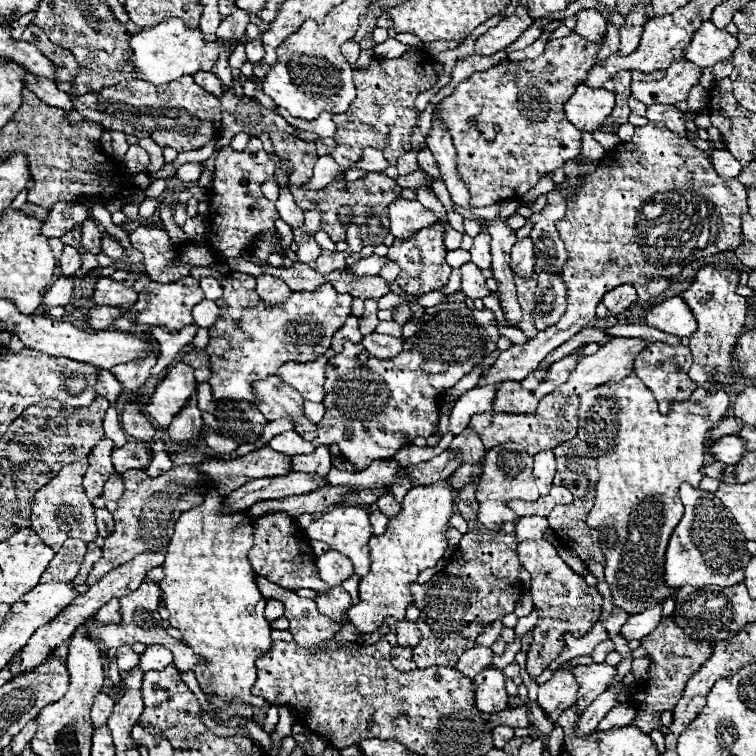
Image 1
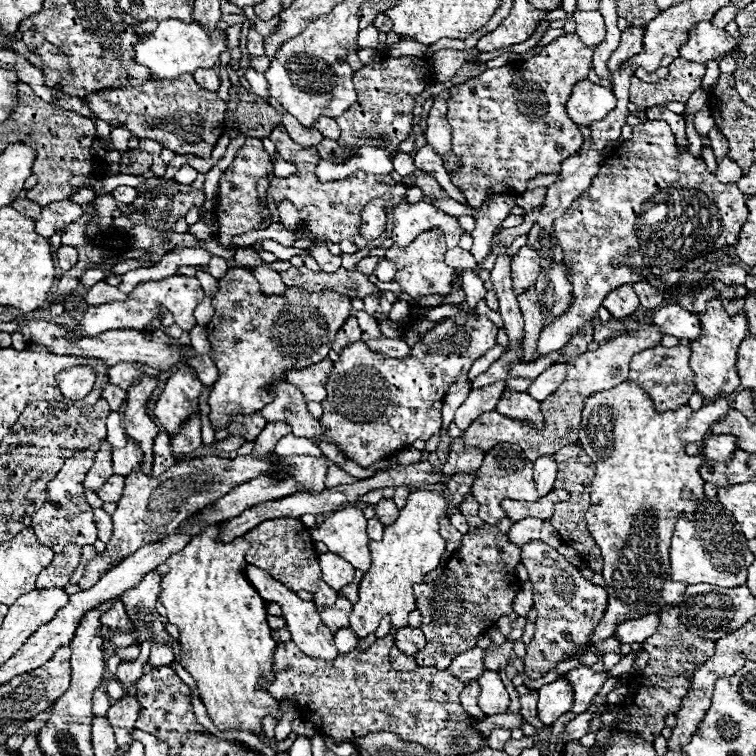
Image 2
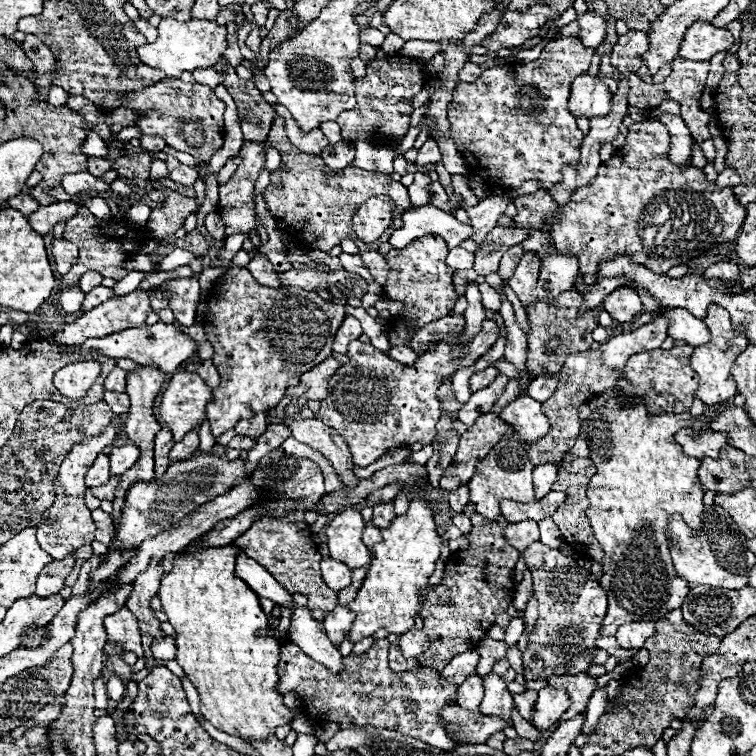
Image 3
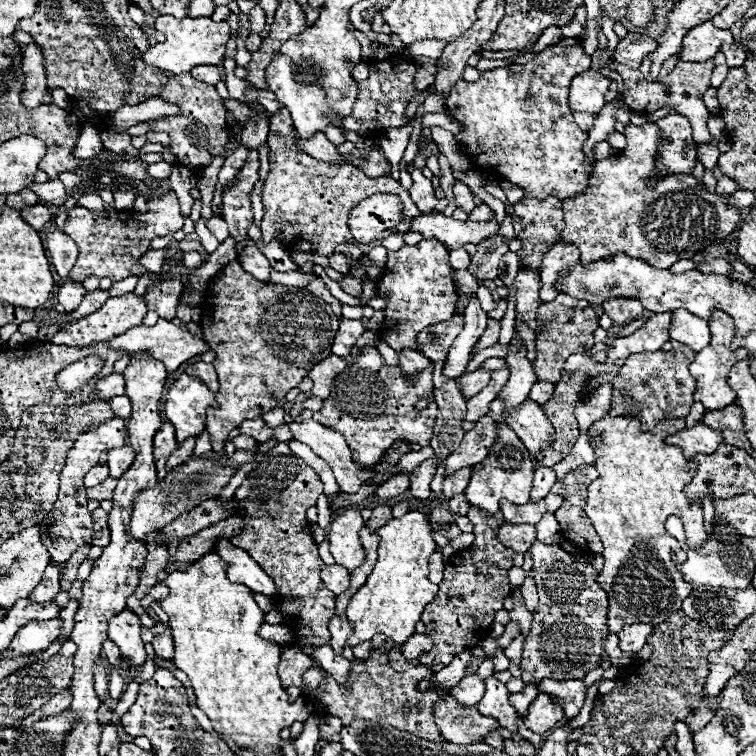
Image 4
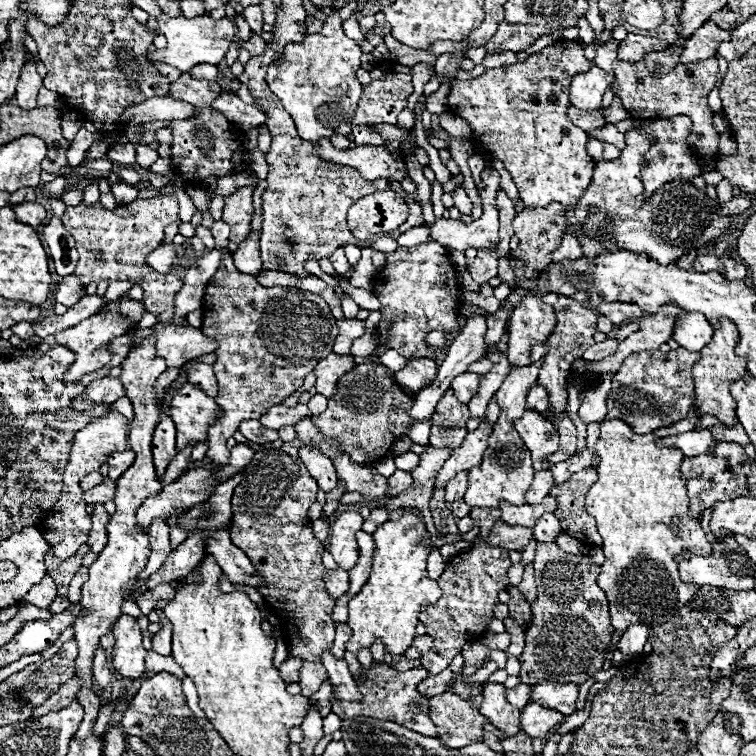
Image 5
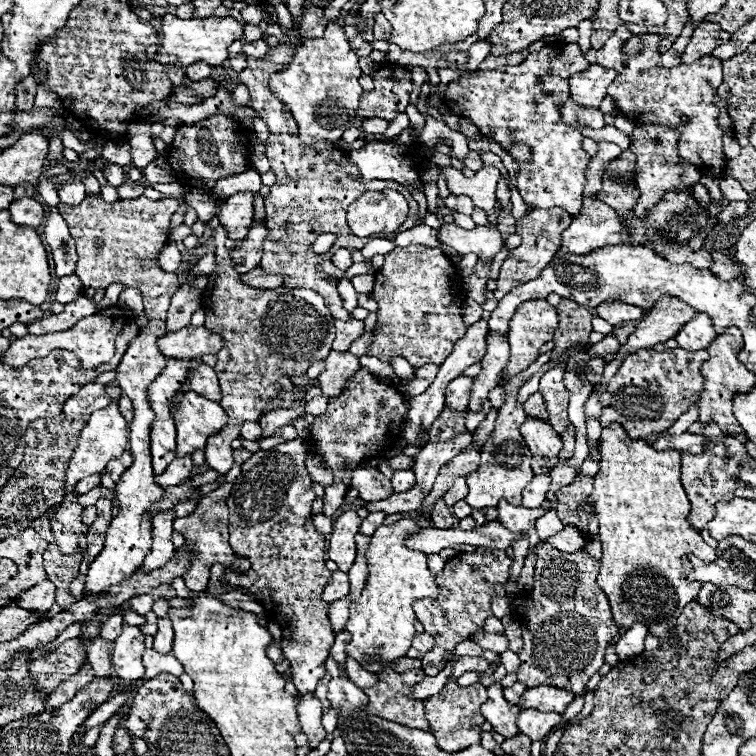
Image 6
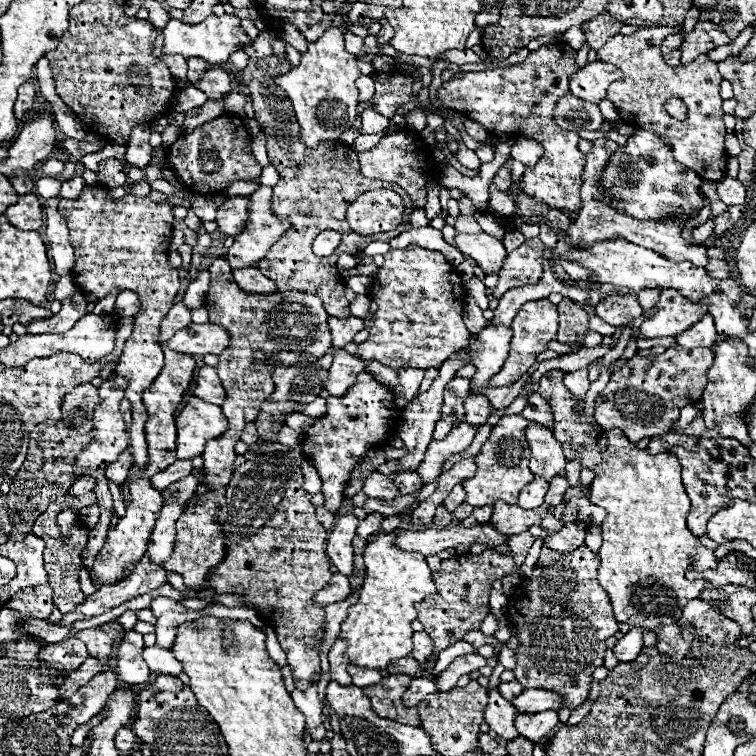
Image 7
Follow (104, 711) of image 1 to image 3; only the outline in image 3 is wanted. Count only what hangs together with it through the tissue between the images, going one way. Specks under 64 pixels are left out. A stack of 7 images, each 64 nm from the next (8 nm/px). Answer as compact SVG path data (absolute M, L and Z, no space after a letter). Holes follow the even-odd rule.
M98 676L94 680L94 698L96 698L96 708L108 708L108 694L106 694L106 680Z

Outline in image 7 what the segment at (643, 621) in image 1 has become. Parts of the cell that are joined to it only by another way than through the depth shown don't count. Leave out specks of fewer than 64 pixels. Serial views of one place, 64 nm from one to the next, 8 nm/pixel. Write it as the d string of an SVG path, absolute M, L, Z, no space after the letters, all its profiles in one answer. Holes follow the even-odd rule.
M632 628L630 632L626 632L612 650L614 650L614 656L618 658L618 662L636 660L636 656L642 650L642 628Z

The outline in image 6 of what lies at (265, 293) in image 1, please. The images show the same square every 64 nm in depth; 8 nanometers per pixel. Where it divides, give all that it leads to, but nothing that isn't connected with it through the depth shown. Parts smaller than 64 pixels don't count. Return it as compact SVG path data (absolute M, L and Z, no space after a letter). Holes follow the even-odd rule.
M254 218L254 224L248 230L248 236L244 236L244 240L238 240L236 246L230 250L230 260L232 260L232 266L236 268L236 272L244 274L244 272L254 270L260 264L266 234L268 234L266 218L262 218L262 220Z

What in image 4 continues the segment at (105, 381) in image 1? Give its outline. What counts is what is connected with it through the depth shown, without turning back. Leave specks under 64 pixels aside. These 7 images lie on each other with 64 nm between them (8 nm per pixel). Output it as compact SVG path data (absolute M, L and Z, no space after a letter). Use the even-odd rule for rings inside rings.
M116 396L116 398L112 398L112 400L110 400L110 406L112 406L114 414L120 416L120 418L124 418L124 420L128 420L128 416L132 414L128 396Z

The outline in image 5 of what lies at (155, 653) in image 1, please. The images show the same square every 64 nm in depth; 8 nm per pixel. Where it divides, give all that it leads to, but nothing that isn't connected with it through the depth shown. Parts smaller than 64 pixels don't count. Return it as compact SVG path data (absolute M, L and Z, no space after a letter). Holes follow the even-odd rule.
M166 618L160 620L160 632L156 632L152 636L152 650L162 654L162 656L170 656L170 650L172 650L172 624Z

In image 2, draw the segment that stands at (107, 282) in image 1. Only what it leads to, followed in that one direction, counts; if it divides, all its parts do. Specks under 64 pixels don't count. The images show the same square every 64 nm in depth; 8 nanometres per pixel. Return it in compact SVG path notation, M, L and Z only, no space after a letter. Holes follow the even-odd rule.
M98 282L84 294L84 302L88 306L92 304L104 304L108 300L126 300L126 294L122 294L116 286L110 286L106 282Z

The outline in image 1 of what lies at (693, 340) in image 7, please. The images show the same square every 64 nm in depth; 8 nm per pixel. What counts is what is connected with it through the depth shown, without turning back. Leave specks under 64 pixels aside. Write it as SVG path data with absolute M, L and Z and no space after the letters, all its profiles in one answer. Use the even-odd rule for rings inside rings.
M678 296L664 300L658 306L652 306L646 314L646 324L678 338L688 338L698 328L694 314Z

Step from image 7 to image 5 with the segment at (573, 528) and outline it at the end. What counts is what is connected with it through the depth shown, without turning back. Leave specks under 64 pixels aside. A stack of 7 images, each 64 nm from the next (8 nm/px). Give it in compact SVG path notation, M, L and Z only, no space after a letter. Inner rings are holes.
M560 532L554 542L568 554L582 554L584 552L584 544L580 544L580 540L576 540L574 536L570 536L568 532Z

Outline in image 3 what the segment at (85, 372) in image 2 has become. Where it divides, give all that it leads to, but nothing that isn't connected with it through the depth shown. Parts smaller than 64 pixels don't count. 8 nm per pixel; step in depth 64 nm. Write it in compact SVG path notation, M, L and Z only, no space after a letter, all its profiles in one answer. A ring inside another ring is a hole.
M94 360L80 362L78 368L74 368L74 364L72 364L72 366L66 366L56 372L54 386L64 396L78 400L84 396L84 392L88 392L88 388L94 384L98 374L100 374L100 362L94 362Z

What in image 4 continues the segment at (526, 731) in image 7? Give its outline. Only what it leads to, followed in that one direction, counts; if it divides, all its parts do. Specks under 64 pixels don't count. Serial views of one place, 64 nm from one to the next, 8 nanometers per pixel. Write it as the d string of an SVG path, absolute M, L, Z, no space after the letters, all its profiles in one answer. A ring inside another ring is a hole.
M538 694L538 698L532 702L532 706L522 716L522 720L528 730L536 734L544 734L556 728L556 724L564 720L564 714L562 714L562 708L548 694Z

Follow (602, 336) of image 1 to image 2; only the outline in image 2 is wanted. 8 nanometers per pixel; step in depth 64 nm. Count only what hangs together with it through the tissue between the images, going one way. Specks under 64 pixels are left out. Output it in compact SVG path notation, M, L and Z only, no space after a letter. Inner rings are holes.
M560 350L548 354L546 358L540 358L538 362L532 362L532 364L512 366L512 368L510 368L510 376L512 376L512 378L514 378L514 376L520 376L520 378L530 378L530 380L534 380L534 378L536 378L538 374L542 374L542 372L552 364L552 360L556 360L558 356L560 356Z

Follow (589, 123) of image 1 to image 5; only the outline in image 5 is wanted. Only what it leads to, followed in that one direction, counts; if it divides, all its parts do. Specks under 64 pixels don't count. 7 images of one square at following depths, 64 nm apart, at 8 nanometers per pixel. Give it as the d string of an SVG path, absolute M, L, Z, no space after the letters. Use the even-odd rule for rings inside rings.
M592 66L588 72L572 76L570 82L570 104L580 110L600 110L606 88L614 82L612 72Z

